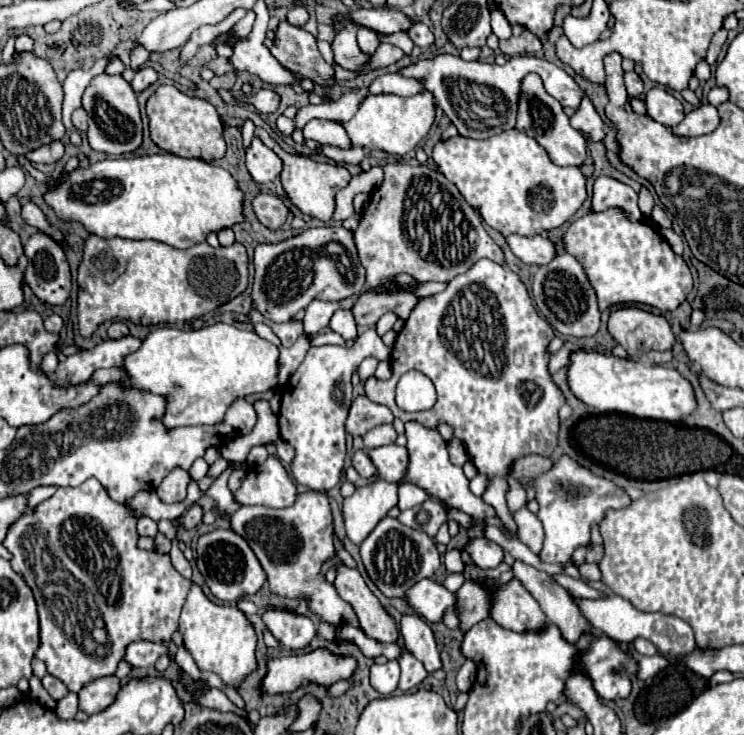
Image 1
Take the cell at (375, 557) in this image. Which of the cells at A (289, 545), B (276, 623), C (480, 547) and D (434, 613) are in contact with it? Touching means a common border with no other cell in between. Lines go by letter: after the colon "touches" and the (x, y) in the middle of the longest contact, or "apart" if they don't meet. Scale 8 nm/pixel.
A: apart
B: apart
C: apart
D: touches (416, 583)

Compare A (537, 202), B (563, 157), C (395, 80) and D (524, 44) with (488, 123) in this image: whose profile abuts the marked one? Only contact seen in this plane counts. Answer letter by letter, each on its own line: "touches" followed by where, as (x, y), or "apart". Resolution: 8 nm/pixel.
A: touches (486, 137)
B: touches (543, 87)
C: touches (413, 78)
D: touches (520, 55)

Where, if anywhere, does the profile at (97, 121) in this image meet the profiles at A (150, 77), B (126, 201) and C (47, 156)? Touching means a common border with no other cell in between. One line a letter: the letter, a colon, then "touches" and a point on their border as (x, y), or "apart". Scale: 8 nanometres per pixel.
A: touches (131, 87)
B: touches (122, 156)
C: apart

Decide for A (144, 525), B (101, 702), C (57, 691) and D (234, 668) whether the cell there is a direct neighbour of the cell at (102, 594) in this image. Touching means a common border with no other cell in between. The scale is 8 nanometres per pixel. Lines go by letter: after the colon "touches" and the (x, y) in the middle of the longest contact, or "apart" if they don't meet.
A: touches (136, 528)
B: touches (94, 679)
C: touches (60, 679)
D: touches (183, 606)

